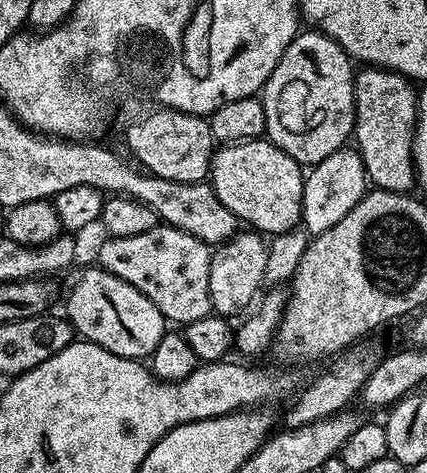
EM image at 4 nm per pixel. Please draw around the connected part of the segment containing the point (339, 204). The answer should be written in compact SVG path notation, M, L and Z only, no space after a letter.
M344 145L341 150L335 151L325 161L314 164L306 172L303 180L303 217L302 226L308 236L314 237L325 233L325 229L333 229L357 201L361 201L369 190L367 170L363 158L358 150Z

